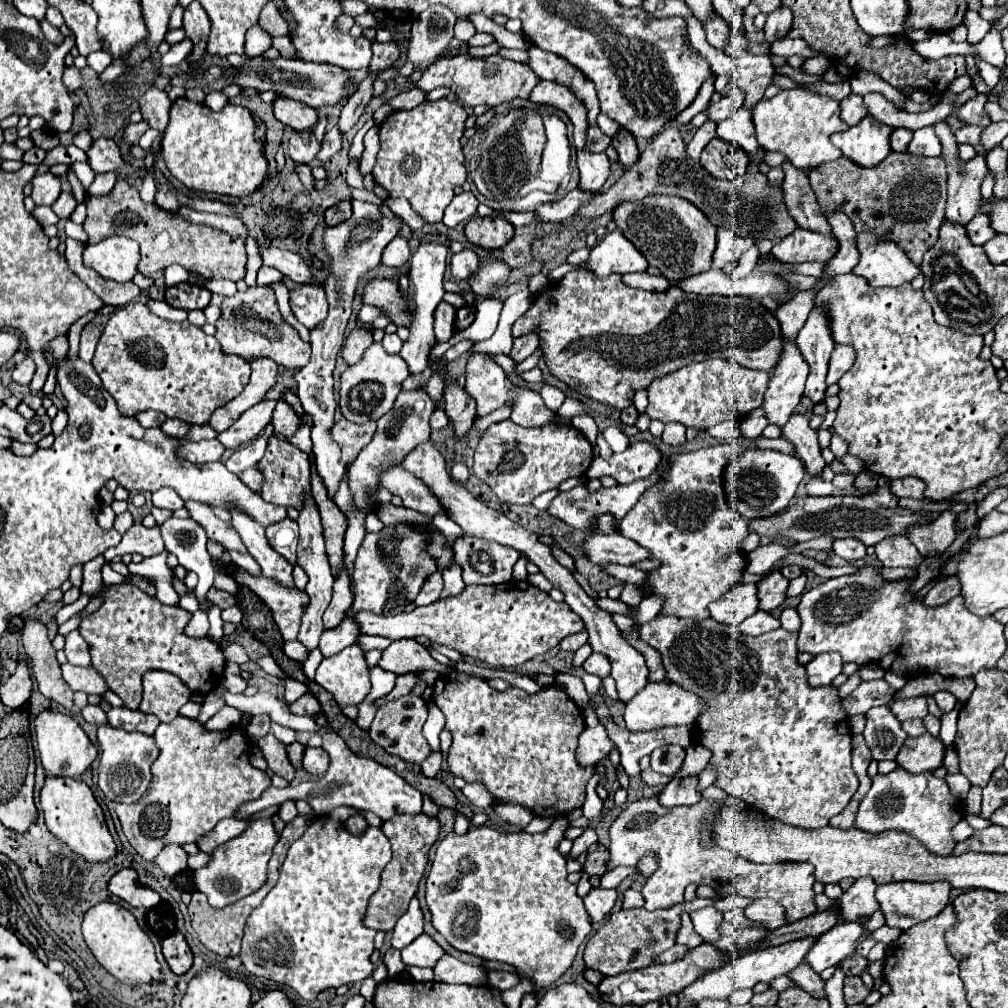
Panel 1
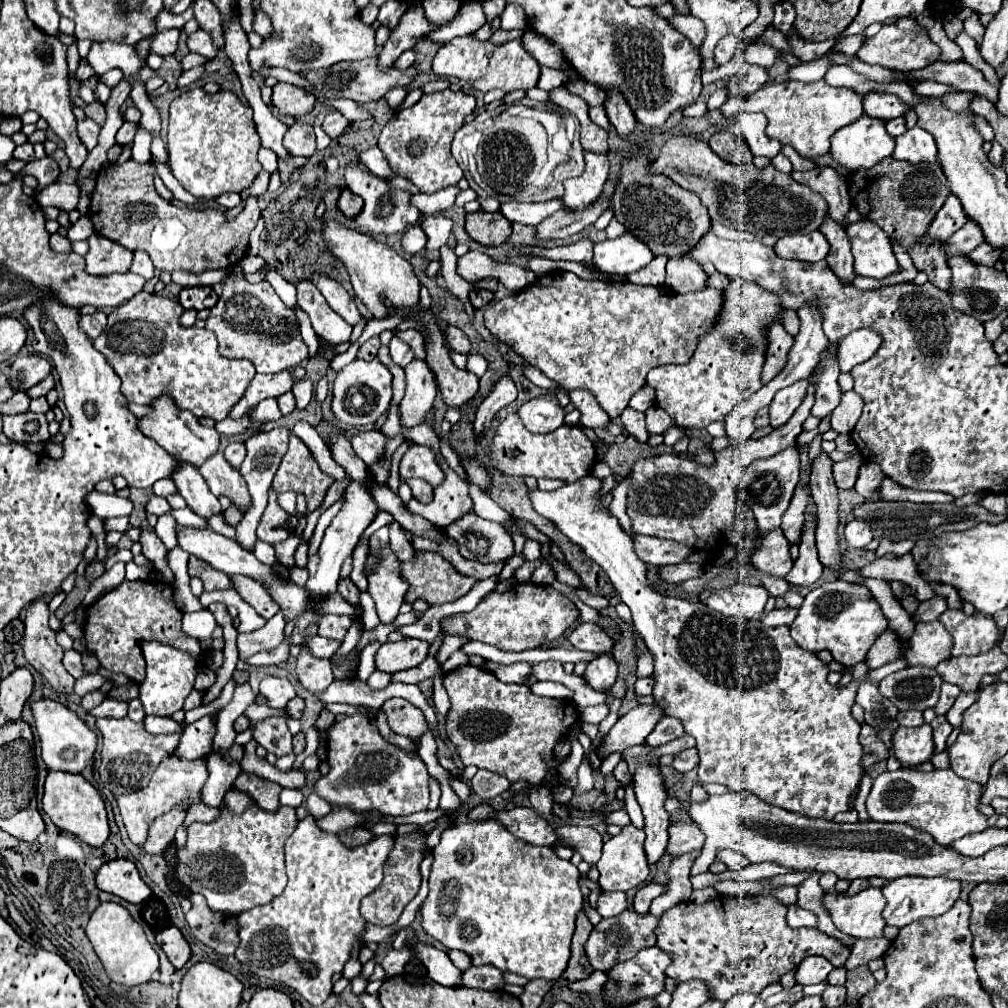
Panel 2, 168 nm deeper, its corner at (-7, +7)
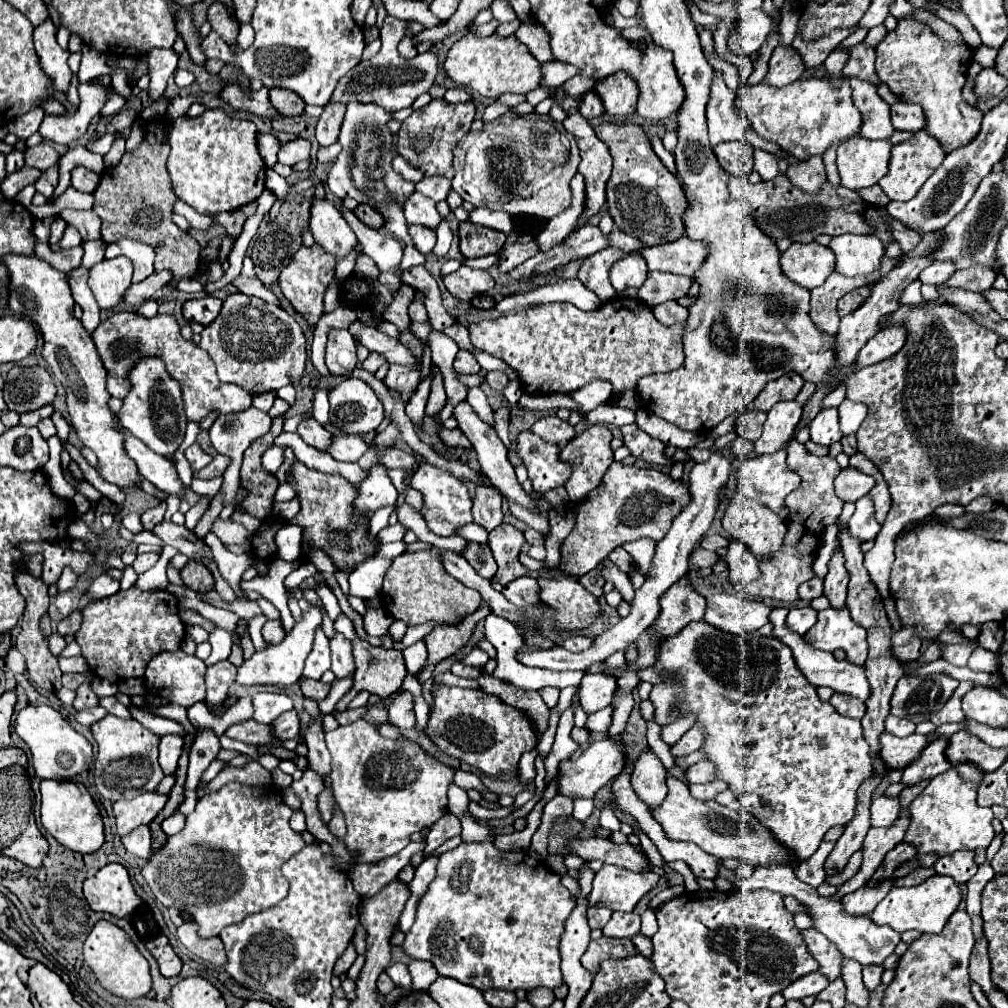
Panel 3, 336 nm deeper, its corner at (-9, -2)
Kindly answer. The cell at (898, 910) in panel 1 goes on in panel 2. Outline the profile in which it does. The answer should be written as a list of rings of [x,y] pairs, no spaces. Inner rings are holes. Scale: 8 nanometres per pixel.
[[[904,876],[888,882],[882,888],[888,904],[884,908],[884,920],[892,926],[904,928],[910,922],[916,922],[924,916],[942,916],[952,908],[952,904],[958,900],[960,894],[960,882],[948,880],[948,878],[916,878],[916,876]]]

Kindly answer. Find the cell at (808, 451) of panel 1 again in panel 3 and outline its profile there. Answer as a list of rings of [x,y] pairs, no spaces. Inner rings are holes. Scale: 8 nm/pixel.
[[[840,549],[830,561],[830,571],[824,579],[824,595],[830,601],[832,609],[844,609],[846,607],[846,585],[848,585],[848,571],[844,567],[844,557],[840,555]]]

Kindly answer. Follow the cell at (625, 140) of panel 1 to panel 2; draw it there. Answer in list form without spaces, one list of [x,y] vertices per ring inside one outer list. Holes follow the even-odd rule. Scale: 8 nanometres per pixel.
[[[608,94],[604,108],[606,108],[606,114],[608,114],[612,126],[616,128],[616,132],[622,138],[632,136],[632,132],[636,128],[636,118],[634,118],[634,112],[630,110],[628,102],[622,100],[622,94]]]

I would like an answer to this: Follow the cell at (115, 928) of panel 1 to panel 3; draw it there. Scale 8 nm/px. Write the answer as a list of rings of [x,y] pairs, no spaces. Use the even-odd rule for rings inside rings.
[[[98,921],[90,931],[84,943],[84,961],[88,963],[98,983],[116,997],[138,999],[138,997],[144,997],[152,987],[148,961],[140,955],[140,951],[130,941],[130,937],[110,921]]]

